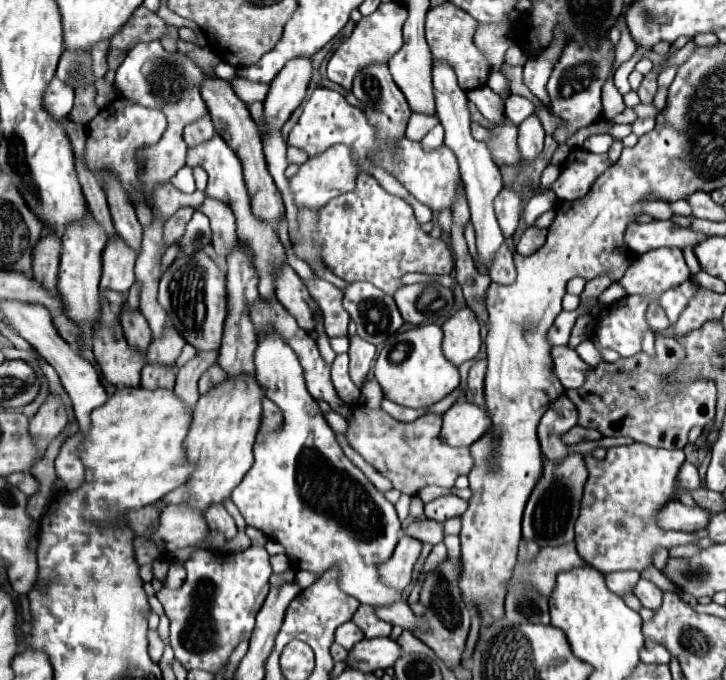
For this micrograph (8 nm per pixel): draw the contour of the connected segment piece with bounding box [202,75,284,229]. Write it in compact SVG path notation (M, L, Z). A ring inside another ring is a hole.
M208 75L204 77L204 83L202 83L202 97L204 97L206 105L208 105L208 111L210 111L210 117L212 117L212 123L216 127L216 131L222 133L222 137L226 137L228 145L234 149L234 153L238 153L238 159L242 161L244 179L246 179L248 191L252 195L252 209L254 209L254 213L260 219L268 221L276 229L278 219L284 215L284 203L282 203L280 191L274 185L272 175L268 173L264 151L262 151L260 131L258 131L258 125L252 121L246 103L238 99L238 95L232 91L232 85L228 81L212 79Z

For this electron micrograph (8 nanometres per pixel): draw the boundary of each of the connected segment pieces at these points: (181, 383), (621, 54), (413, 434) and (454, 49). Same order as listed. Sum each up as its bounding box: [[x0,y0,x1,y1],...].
[[174,351,218,409],[616,15,638,65],[348,405,472,495],[424,1,490,91]]

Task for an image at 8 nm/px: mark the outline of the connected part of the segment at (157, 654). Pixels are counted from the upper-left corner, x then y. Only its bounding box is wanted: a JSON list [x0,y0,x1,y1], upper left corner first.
[148,631,164,663]

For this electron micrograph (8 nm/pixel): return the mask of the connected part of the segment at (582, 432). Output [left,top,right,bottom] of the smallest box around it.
[562,427,602,445]

